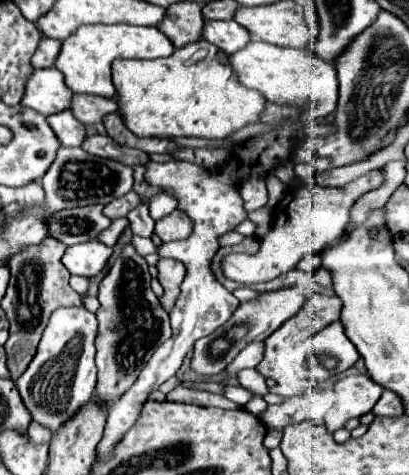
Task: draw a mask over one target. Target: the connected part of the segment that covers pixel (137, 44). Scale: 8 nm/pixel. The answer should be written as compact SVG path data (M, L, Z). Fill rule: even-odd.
M84 25L68 39L62 41L62 49L56 59L56 67L64 73L66 85L74 93L92 93L102 97L114 97L116 89L110 81L110 65L118 57L126 59L158 59L170 57L174 45L156 27L136 25Z

